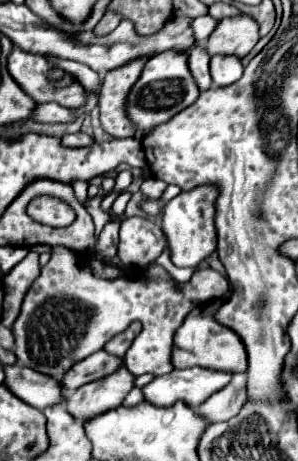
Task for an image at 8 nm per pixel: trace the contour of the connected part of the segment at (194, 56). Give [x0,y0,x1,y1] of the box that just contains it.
[189,46,211,90]

